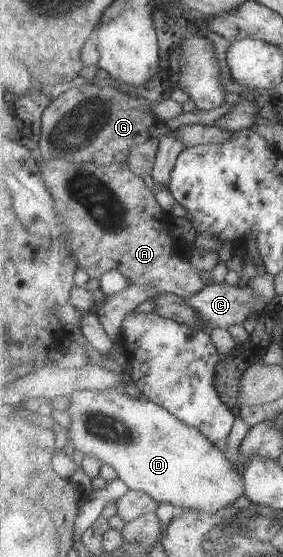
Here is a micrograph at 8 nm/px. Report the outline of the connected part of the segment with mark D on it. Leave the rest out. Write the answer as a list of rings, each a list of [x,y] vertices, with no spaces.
[[[115,389],[103,392],[77,390],[69,396],[69,400],[67,412],[72,424],[67,435],[72,441],[73,449],[81,451],[85,457],[93,455],[103,463],[109,463],[131,490],[148,493],[159,503],[170,503],[177,511],[211,513],[231,507],[239,497],[245,495],[247,487],[243,471],[235,465],[232,454],[225,451],[222,445],[209,441],[209,437],[205,437],[200,429],[181,421],[165,406],[157,405],[145,397],[133,399]]]

